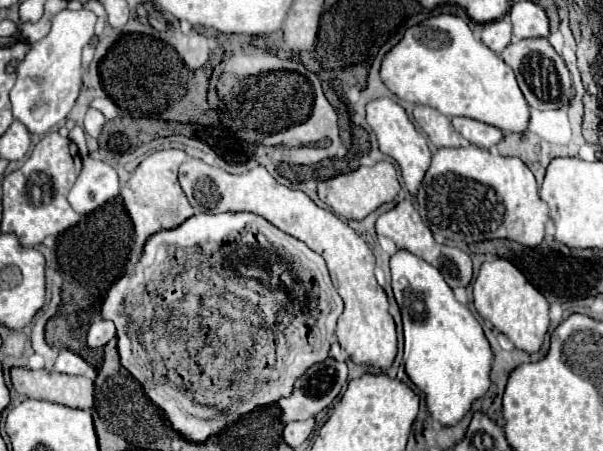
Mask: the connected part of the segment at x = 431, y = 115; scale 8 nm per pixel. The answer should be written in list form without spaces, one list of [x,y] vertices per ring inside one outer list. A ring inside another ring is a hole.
[[[416,105],[412,115],[416,123],[420,125],[420,129],[430,137],[430,141],[436,147],[460,147],[462,145],[460,135],[450,125],[450,119],[438,113],[436,109],[426,107],[426,105]]]

